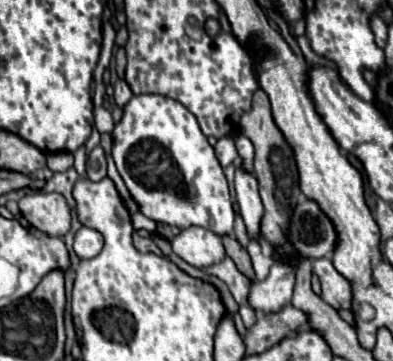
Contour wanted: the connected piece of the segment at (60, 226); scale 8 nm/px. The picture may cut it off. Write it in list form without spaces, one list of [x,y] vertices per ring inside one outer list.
[[[58,192],[26,194],[20,202],[20,214],[38,230],[50,236],[64,236],[72,226],[72,214],[66,198]]]

